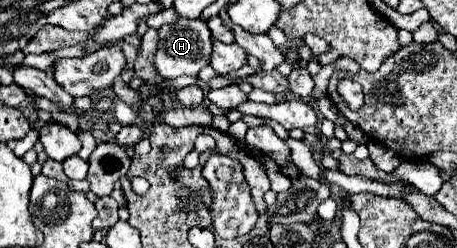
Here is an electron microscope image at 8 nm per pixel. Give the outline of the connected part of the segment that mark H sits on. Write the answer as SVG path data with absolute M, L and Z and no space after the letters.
M179 19L173 25L163 25L159 29L159 51L155 53L155 67L163 79L175 79L179 75L197 77L197 73L209 65L211 57L211 33L205 21L199 19Z

